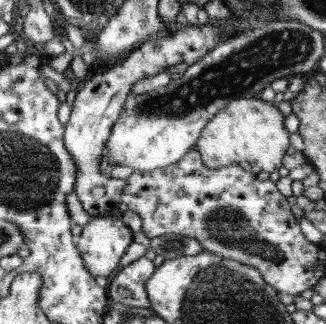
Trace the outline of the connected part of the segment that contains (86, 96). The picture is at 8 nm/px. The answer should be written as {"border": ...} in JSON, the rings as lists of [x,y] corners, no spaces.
{"border":[[[214,21],[213,25],[187,24],[175,33],[168,32],[163,37],[155,37],[138,45],[119,63],[110,65],[104,72],[88,76],[83,88],[76,94],[71,119],[64,129],[64,142],[78,169],[74,192],[89,215],[105,216],[111,213],[114,207],[121,206],[121,194],[127,186],[127,180],[112,178],[108,173],[101,172],[101,161],[104,160],[106,141],[125,108],[132,87],[138,81],[163,73],[177,63],[193,65],[227,39],[231,30],[233,28],[229,23],[218,21]]]}

